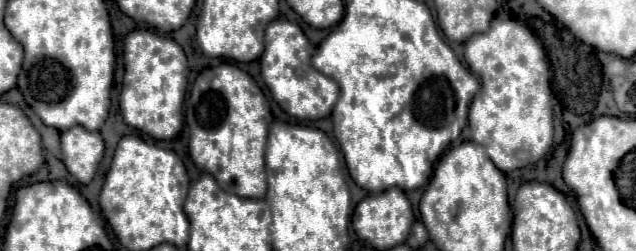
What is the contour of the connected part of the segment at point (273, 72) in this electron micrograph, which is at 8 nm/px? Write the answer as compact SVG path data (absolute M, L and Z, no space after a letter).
M285 18L273 20L265 28L265 52L259 59L260 72L265 86L269 88L273 100L289 114L301 120L321 120L331 114L333 104L339 96L339 86L329 76L317 72L311 66L309 40L301 26Z

